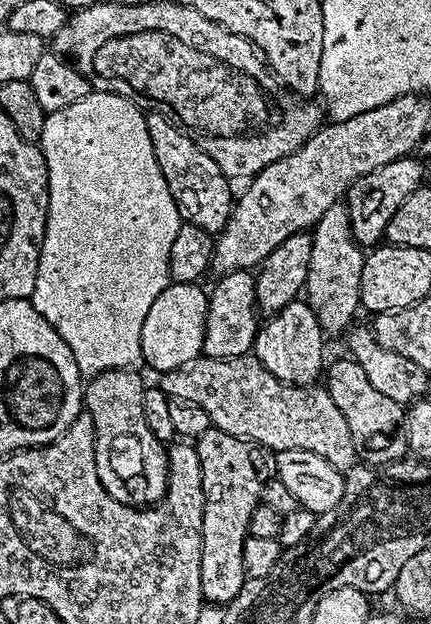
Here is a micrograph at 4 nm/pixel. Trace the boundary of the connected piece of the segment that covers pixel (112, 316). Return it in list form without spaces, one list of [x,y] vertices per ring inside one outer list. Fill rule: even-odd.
[[[92,91],[80,103],[72,103],[72,107],[64,107],[62,117],[54,117],[47,113],[44,130],[46,146],[41,151],[48,167],[48,219],[46,220],[46,238],[42,240],[42,248],[38,250],[38,270],[36,271],[36,287],[32,298],[36,311],[53,327],[60,339],[70,348],[79,373],[87,378],[96,376],[109,369],[129,369],[142,361],[140,347],[140,331],[144,327],[144,319],[152,303],[156,303],[156,295],[171,284],[168,255],[172,251],[172,239],[176,239],[176,231],[182,226],[182,216],[178,214],[176,203],[168,191],[168,183],[164,183],[164,175],[156,163],[156,155],[152,151],[152,139],[148,139],[146,113],[139,109],[133,101],[121,97],[119,93],[109,91]]]

